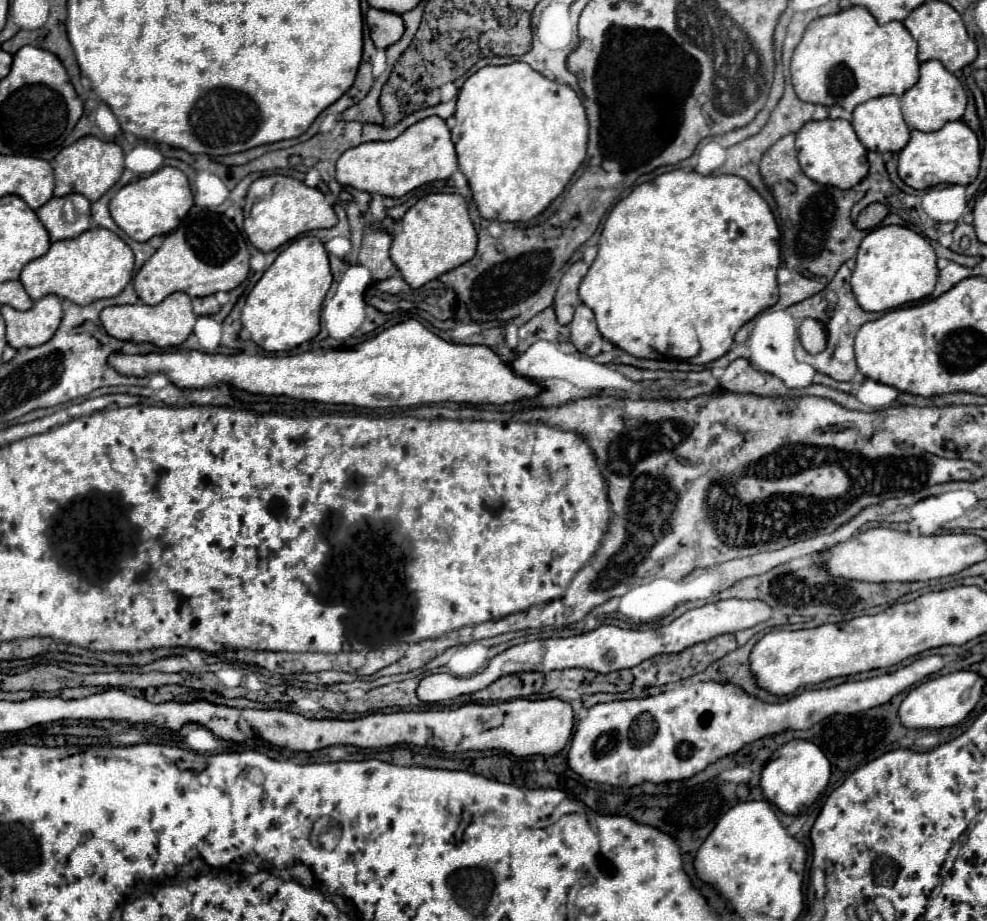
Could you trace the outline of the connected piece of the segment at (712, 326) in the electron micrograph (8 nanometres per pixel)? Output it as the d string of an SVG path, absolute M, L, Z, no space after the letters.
M672 170L666 174L660 174L652 182L644 182L636 186L624 200L620 200L612 212L608 214L602 236L600 236L600 248L598 256L590 266L590 272L580 282L580 300L594 312L600 334L610 340L614 346L626 350L632 356L638 358L652 358L652 360L688 360L692 364L708 364L720 356L724 356L734 340L734 334L742 324L752 320L758 312L774 306L778 302L778 282L776 282L776 270L780 266L780 232L774 220L774 214L770 212L770 206L764 202L764 198L744 180L734 176L702 176L698 172L684 172L684 170Z

